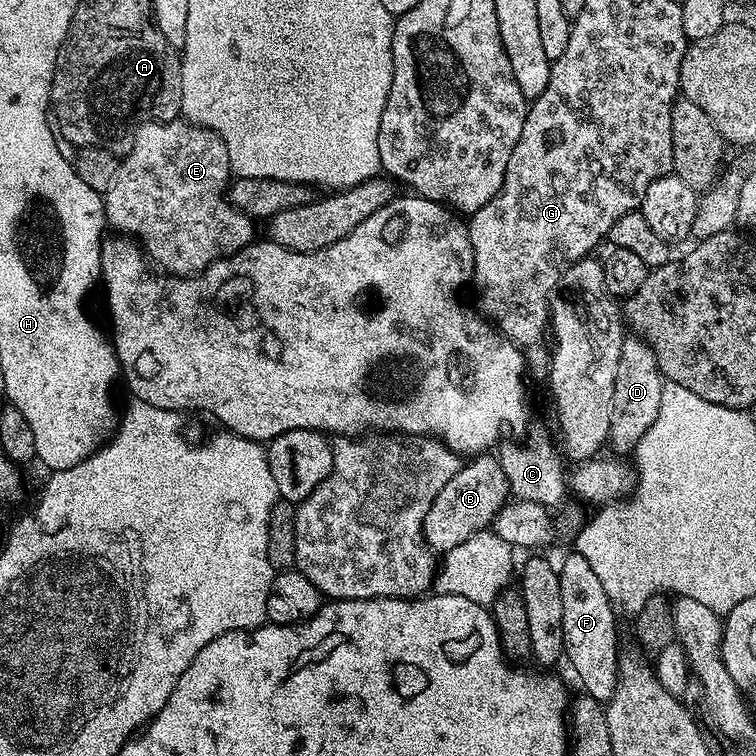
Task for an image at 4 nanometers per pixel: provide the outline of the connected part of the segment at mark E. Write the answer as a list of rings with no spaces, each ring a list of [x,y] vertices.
[[[183,118],[150,120],[135,132],[132,149],[117,163],[114,182],[103,193],[104,219],[109,229],[135,238],[161,273],[185,278],[206,271],[216,260],[233,256],[257,239],[253,217],[228,201],[226,193],[234,173],[219,132],[189,124]]]

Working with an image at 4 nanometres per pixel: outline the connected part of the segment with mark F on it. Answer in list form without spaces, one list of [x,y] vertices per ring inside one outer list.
[[[578,551],[569,552],[569,556],[558,564],[562,586],[563,659],[566,664],[568,660],[573,674],[580,679],[581,689],[596,700],[606,702],[614,694],[618,682],[622,651],[621,645],[616,645],[618,612],[606,590],[602,590],[602,582],[598,582],[598,574],[594,574],[590,562],[586,562]]]

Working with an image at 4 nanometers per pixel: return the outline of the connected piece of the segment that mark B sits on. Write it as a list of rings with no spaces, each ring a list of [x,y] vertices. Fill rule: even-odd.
[[[492,454],[469,459],[460,467],[458,474],[454,474],[454,478],[450,478],[450,482],[438,490],[438,498],[434,498],[426,514],[424,541],[436,554],[454,550],[454,546],[462,546],[462,542],[466,542],[466,538],[474,533],[485,531],[509,500],[508,479],[499,459]]]

